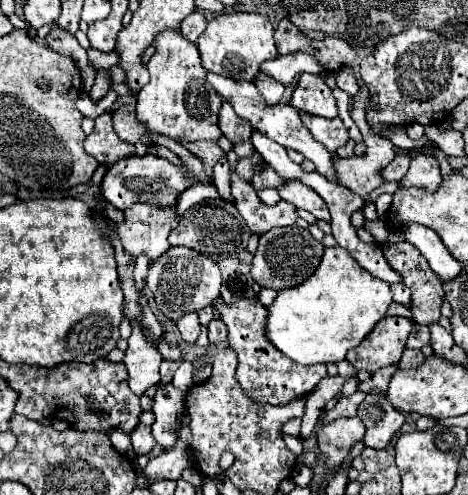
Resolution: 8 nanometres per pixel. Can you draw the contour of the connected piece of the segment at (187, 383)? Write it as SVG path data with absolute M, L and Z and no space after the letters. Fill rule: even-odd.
M183 361L181 365L179 365L179 369L175 371L175 375L173 375L173 385L177 387L177 389L181 389L181 391L189 391L191 389L191 385L193 385L193 371L195 371L195 367L189 363L189 361Z

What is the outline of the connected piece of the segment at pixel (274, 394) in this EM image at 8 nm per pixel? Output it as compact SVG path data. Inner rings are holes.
M241 299L233 305L219 305L217 311L229 329L229 345L237 351L239 357L239 367L235 373L237 383L251 401L263 405L285 405L295 397L309 394L323 376L327 375L325 364L299 365L267 345L267 339L263 337L265 305L261 305L259 299Z

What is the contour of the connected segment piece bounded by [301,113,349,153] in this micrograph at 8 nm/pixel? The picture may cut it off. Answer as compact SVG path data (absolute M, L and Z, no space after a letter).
M301 113L301 121L309 129L309 133L315 137L315 141L319 141L331 153L335 153L337 147L341 147L349 141L349 133L347 133L347 129L339 117L325 119L325 117Z

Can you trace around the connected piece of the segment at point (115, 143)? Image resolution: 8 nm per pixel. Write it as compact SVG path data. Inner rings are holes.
M103 113L95 119L95 129L85 137L85 151L105 167L111 167L119 159L135 155L135 145L119 141L111 125L111 113Z

